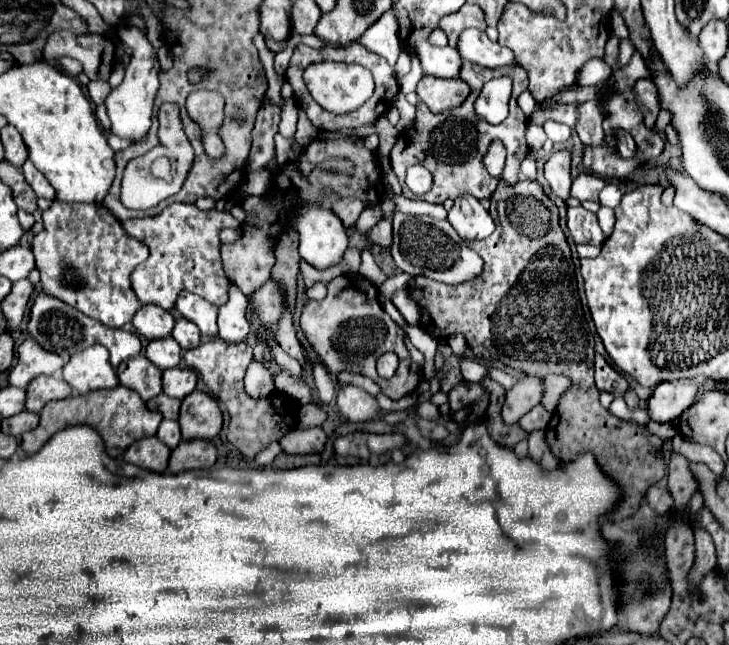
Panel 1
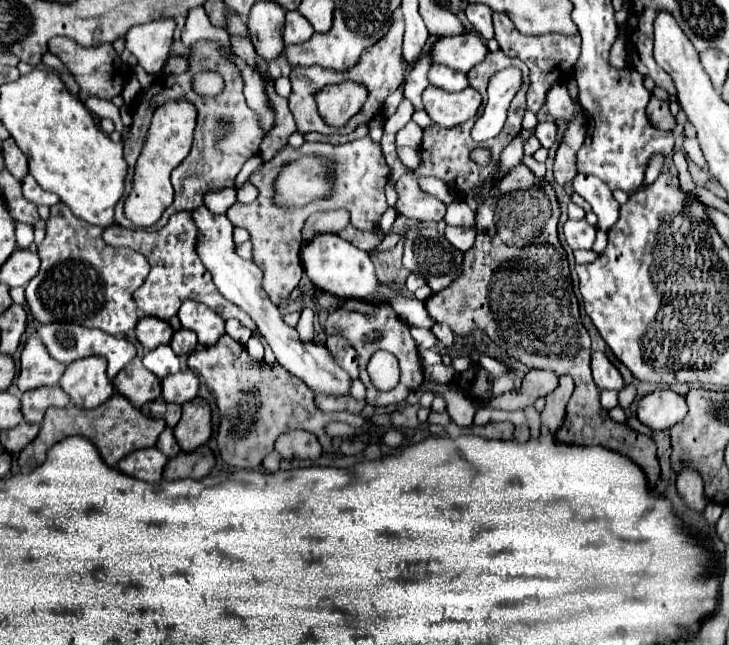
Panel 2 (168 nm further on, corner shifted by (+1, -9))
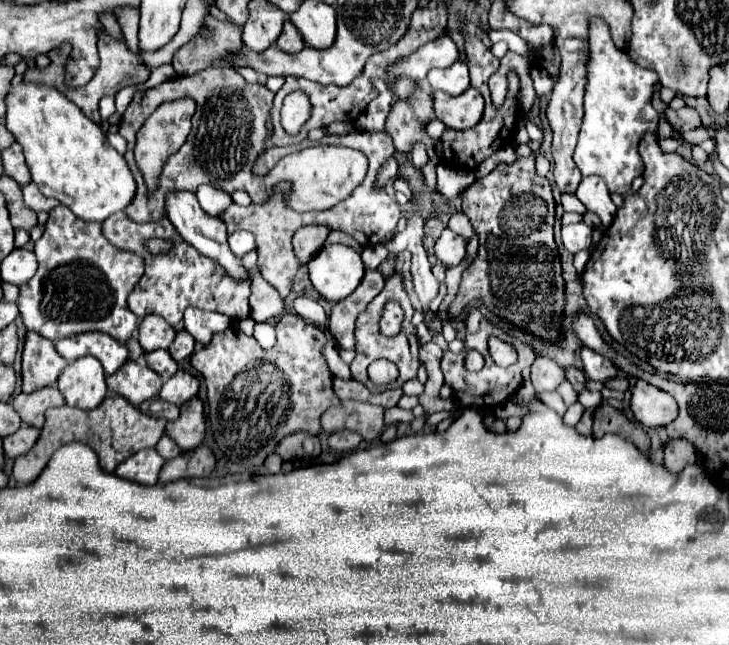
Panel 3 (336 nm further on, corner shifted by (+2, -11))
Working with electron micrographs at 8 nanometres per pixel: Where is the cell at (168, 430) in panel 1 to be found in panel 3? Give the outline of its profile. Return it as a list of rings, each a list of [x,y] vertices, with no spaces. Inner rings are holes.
[[[163,435],[163,437],[159,439],[159,443],[157,443],[155,449],[159,451],[159,455],[161,455],[163,459],[173,459],[173,457],[177,457],[177,455],[181,453],[181,449],[177,447],[177,443],[175,443],[173,439],[169,439],[167,435]]]

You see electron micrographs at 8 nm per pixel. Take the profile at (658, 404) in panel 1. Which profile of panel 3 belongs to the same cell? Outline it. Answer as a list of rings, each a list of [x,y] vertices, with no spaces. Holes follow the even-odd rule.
[[[637,381],[631,389],[629,409],[633,411],[633,417],[645,427],[669,425],[679,411],[675,399],[669,393],[645,381]]]

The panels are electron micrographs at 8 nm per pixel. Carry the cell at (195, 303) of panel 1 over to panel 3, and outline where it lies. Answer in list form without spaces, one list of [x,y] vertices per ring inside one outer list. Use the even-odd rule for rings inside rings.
[[[189,307],[185,311],[183,323],[185,323],[185,331],[189,331],[197,343],[207,345],[215,333],[225,331],[231,325],[231,319],[221,313],[211,313],[211,311]]]

